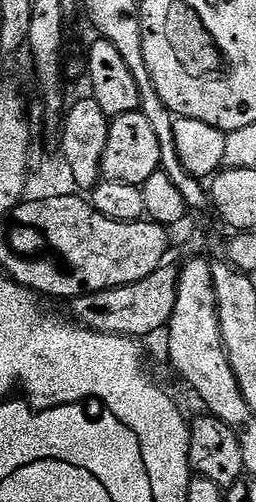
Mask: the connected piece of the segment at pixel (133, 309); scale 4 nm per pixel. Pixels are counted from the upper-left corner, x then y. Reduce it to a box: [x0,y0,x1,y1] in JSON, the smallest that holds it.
[72,266,179,338]

